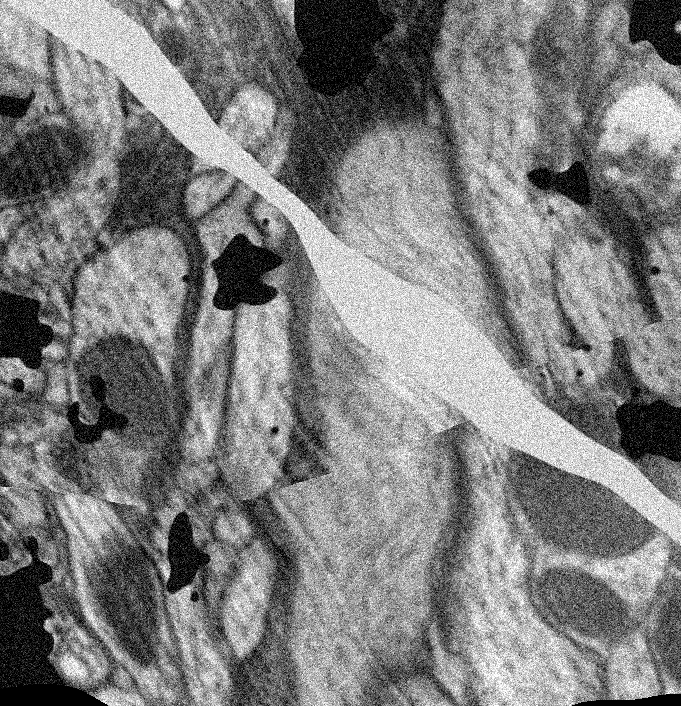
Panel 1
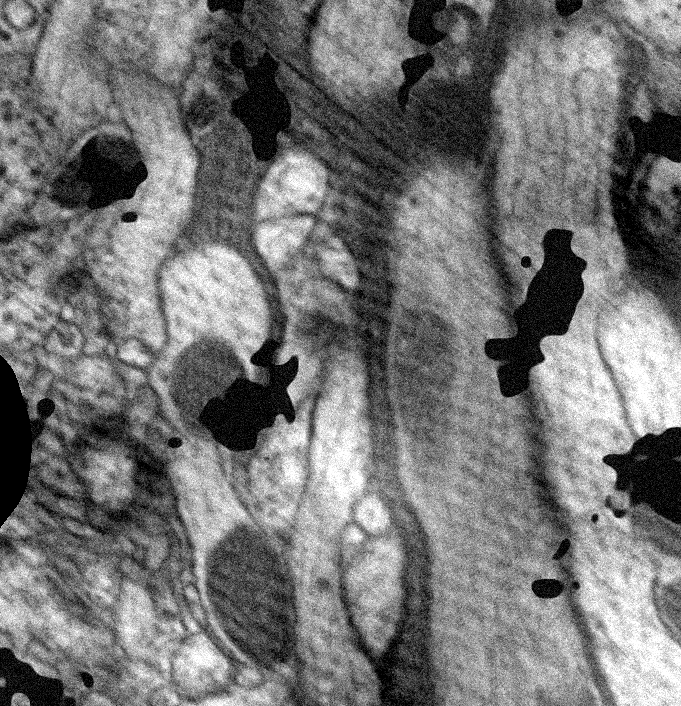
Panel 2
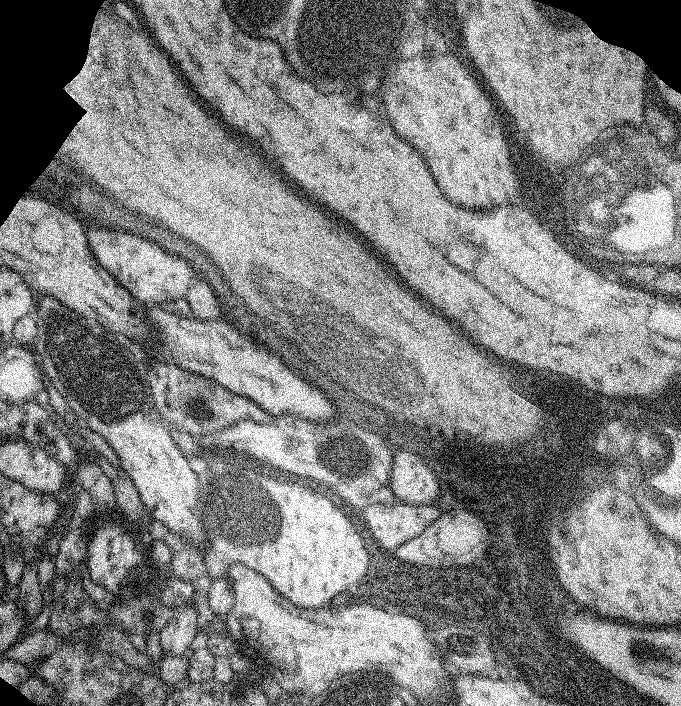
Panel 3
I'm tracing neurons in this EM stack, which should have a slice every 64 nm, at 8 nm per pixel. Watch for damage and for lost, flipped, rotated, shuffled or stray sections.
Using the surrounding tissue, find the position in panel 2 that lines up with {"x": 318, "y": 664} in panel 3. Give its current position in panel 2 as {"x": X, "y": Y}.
{"x": 112, "y": 226}

